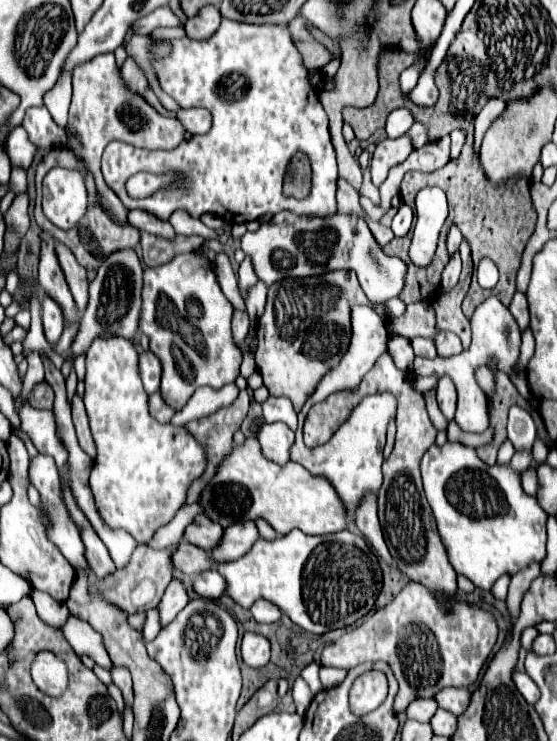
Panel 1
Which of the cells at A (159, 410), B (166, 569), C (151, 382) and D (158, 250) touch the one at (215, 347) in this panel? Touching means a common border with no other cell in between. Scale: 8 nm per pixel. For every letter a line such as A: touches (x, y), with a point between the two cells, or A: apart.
A: touches (166, 402)
B: apart
C: touches (160, 366)
D: touches (169, 260)

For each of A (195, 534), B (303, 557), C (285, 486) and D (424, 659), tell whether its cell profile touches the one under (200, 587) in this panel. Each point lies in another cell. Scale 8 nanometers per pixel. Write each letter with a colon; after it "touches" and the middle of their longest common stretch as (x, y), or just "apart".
A: apart
B: touches (224, 579)
C: apart
D: apart

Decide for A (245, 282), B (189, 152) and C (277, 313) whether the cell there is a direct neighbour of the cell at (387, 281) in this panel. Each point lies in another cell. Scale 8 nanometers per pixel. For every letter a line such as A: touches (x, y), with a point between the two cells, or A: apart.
A: touches (252, 266)
B: touches (304, 216)
C: touches (312, 276)

